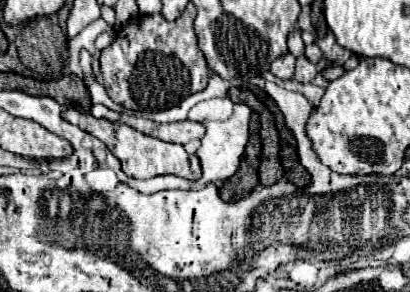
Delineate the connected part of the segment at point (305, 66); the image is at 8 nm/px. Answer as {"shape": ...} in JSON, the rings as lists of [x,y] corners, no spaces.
{"shape":[[[301,56],[299,60],[297,60],[297,68],[295,68],[295,80],[297,82],[303,82],[303,84],[307,84],[307,82],[313,82],[313,78],[319,74],[319,72],[323,72],[325,67],[328,67],[331,64],[330,61],[322,59],[319,64],[313,64],[313,62],[309,62],[305,56]]]}

